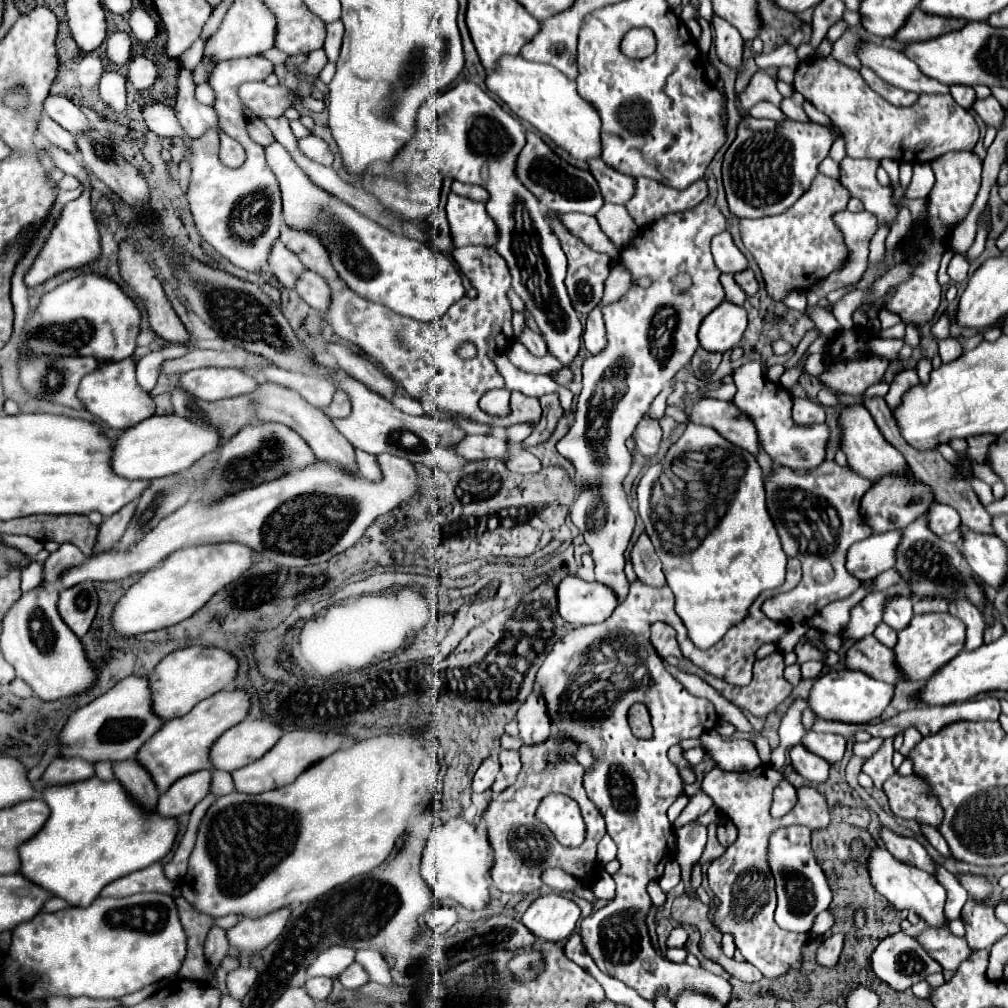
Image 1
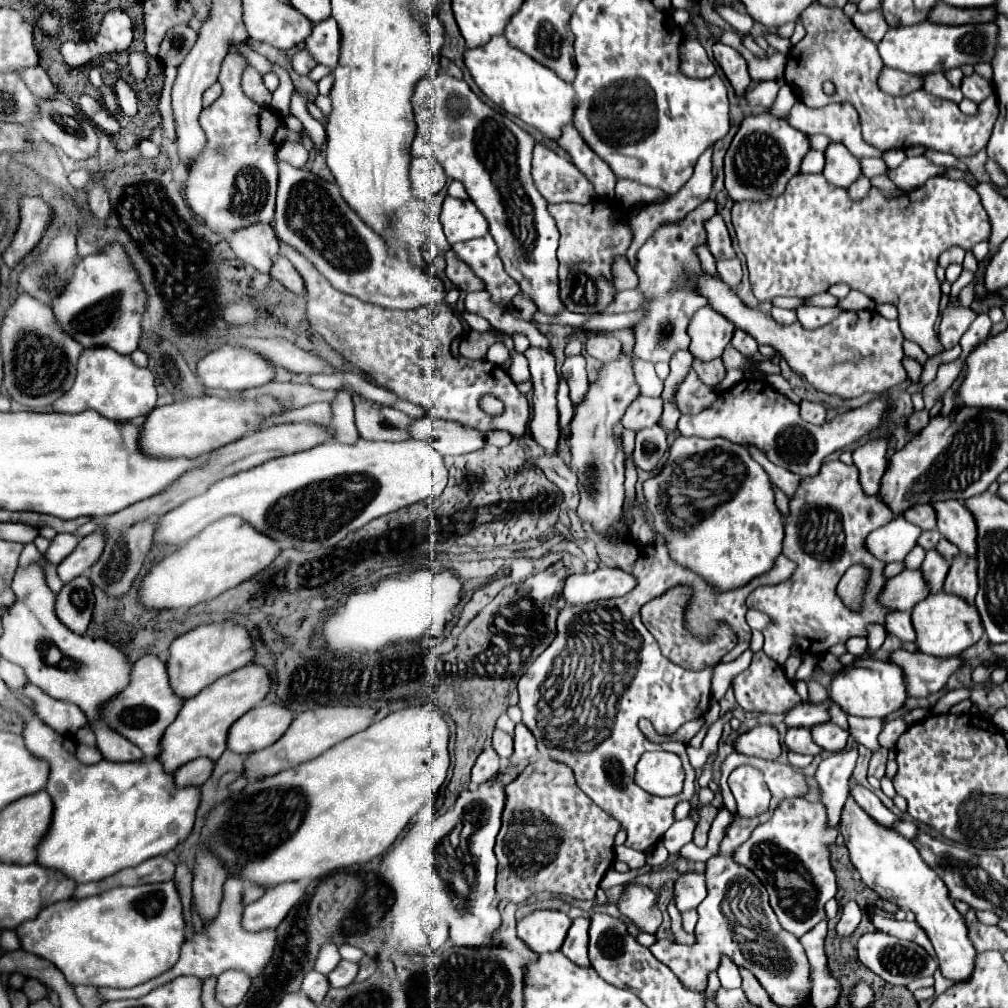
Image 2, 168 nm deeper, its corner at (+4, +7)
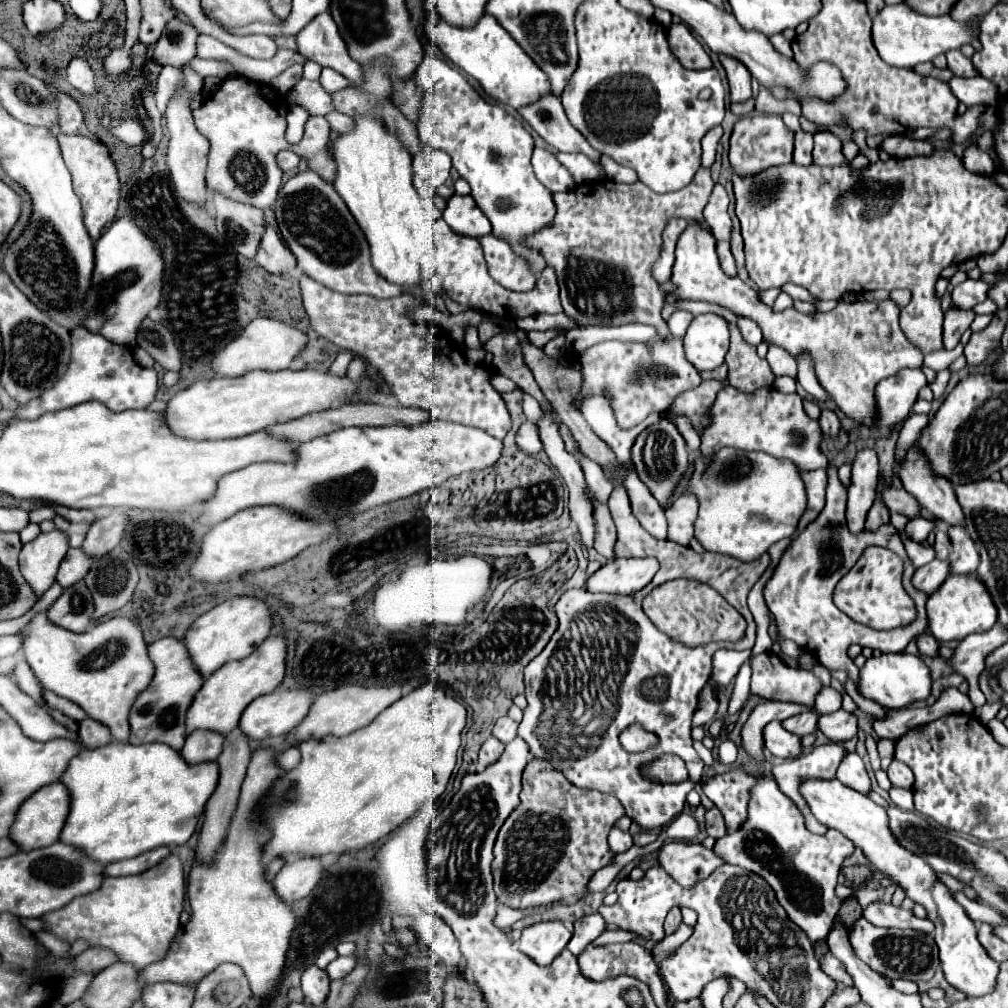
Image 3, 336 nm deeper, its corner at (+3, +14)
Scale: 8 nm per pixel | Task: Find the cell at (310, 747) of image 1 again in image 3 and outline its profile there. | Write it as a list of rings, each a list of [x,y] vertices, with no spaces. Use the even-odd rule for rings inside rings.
[[[342,686],[330,692],[320,694],[312,710],[306,714],[306,718],[292,730],[288,732],[288,742],[290,746],[298,746],[306,740],[320,740],[324,736],[346,736],[358,728],[368,726],[384,708],[394,704],[402,696],[400,686],[390,686],[390,688],[362,688],[362,686]]]

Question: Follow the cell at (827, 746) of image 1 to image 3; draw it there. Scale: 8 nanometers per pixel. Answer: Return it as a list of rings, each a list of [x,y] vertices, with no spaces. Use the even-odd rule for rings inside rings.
[[[842,708],[832,714],[822,714],[818,718],[818,726],[820,726],[820,732],[832,742],[846,742],[842,738],[854,738],[858,732],[856,716],[848,714]]]

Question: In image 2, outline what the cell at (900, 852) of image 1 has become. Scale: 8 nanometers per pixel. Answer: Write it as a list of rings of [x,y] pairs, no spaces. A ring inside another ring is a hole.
[[[855,785],[855,787],[851,789],[851,795],[853,795],[853,799],[855,799],[873,819],[877,819],[881,825],[891,827],[893,821],[897,821],[897,817],[879,801],[879,797],[877,797],[873,791],[865,789],[863,785]]]

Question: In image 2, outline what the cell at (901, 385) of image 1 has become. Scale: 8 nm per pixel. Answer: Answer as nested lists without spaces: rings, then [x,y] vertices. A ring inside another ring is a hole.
[[[887,437],[875,439],[853,451],[853,463],[859,469],[859,481],[865,495],[877,495],[881,485],[881,473],[887,467]]]

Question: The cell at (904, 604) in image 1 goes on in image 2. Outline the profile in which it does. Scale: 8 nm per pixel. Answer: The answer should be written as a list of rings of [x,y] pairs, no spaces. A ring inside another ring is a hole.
[[[893,611],[889,613],[887,617],[887,625],[891,635],[897,635],[899,639],[903,641],[909,641],[909,643],[915,643],[915,629],[911,625],[911,615],[907,611]]]

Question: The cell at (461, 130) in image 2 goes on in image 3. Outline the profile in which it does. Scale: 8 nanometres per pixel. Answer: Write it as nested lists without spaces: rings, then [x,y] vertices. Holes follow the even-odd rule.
[[[436,56],[424,58],[424,62],[414,72],[414,80],[424,90],[420,120],[416,124],[422,142],[428,144],[428,146],[444,150],[452,158],[452,166],[470,184],[476,204],[484,210],[484,214],[492,222],[492,234],[496,238],[502,238],[512,248],[512,252],[516,256],[526,260],[530,264],[530,270],[534,270],[534,274],[540,274],[546,268],[546,260],[542,258],[540,250],[526,246],[524,240],[554,222],[556,206],[554,206],[554,200],[552,200],[552,192],[542,182],[538,182],[538,178],[534,176],[534,170],[532,170],[532,164],[530,164],[534,140],[532,140],[530,132],[522,126],[520,120],[510,116],[508,112],[504,112],[500,106],[488,104],[466,82],[464,76],[460,76],[454,68],[450,68],[446,62],[442,62]]]

